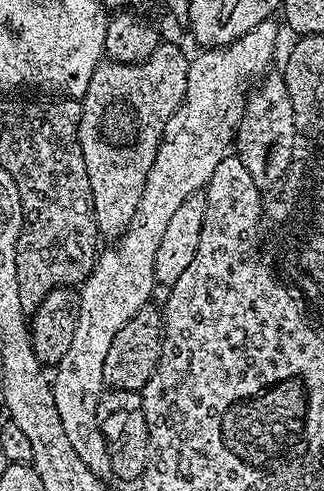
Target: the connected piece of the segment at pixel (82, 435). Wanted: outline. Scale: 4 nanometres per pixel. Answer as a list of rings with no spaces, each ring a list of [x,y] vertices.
[[[274,18],[261,21],[261,25],[242,35],[230,47],[203,49],[196,59],[194,56],[190,60],[185,97],[165,125],[161,145],[157,149],[153,169],[149,169],[133,221],[129,221],[122,235],[114,240],[115,247],[98,252],[95,268],[78,292],[73,342],[54,368],[53,386],[56,392],[67,394],[62,396],[61,410],[68,420],[75,419],[73,438],[77,457],[89,465],[94,475],[111,475],[109,449],[97,425],[97,405],[105,390],[103,370],[109,345],[113,345],[113,337],[121,333],[133,313],[152,302],[151,294],[157,290],[153,261],[157,258],[157,248],[161,246],[161,237],[174,211],[185,197],[206,188],[209,177],[213,177],[213,169],[217,169],[219,162],[232,150],[249,92],[256,81],[262,80],[272,70],[271,58],[275,55],[275,42],[279,39],[279,27],[275,22]]]

